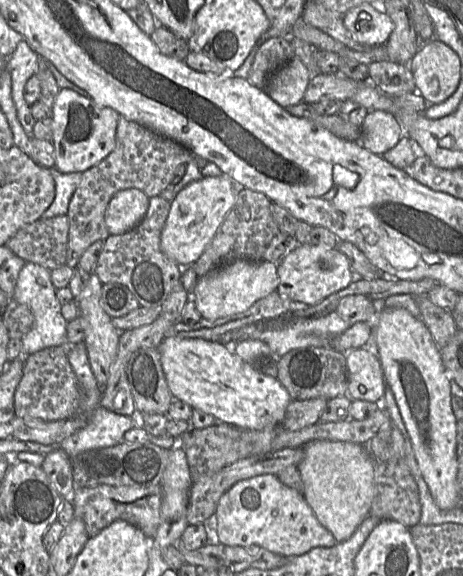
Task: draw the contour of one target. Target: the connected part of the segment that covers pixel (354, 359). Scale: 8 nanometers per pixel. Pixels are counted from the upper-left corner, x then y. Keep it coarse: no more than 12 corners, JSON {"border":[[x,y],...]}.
{"border":[[373,349],[347,353],[348,396],[382,403],[385,379]]}

